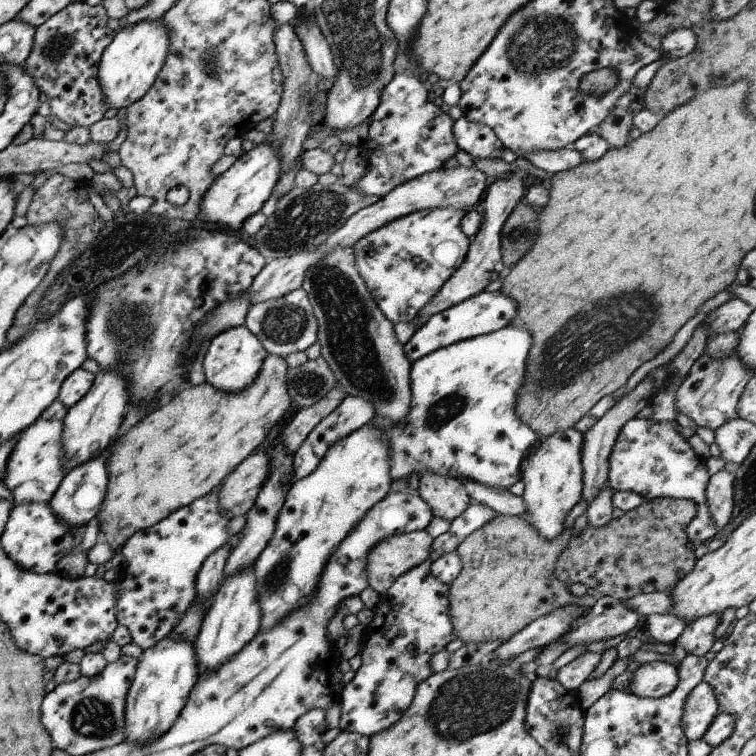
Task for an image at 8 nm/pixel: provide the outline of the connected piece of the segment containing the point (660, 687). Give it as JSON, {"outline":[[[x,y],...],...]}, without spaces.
{"outline":[[[652,661],[636,668],[626,692],[639,697],[660,698],[670,694],[676,688],[678,680],[676,662]]]}

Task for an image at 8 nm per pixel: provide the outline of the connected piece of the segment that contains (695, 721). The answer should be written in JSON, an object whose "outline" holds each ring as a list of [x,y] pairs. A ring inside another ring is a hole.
{"outline":[[[702,681],[688,694],[682,714],[682,728],[689,742],[700,740],[718,714],[718,701],[712,687]]]}

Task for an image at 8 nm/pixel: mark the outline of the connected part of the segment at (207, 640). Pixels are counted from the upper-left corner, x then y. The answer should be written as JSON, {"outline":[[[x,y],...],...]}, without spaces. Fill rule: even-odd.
{"outline":[[[246,568],[236,576],[226,578],[213,596],[211,607],[206,610],[200,632],[193,642],[196,662],[200,672],[218,670],[222,664],[230,662],[260,630],[262,612],[258,606],[258,590],[253,568]]]}

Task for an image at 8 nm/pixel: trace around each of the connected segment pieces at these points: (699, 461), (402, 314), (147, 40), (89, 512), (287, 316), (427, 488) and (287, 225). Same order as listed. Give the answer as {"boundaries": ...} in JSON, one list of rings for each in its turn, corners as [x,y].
{"boundaries":[[[[630,419],[618,433],[608,458],[607,484],[615,491],[640,494],[644,500],[658,497],[691,500],[697,506],[697,513],[692,524],[688,525],[687,537],[690,542],[706,543],[710,538],[713,540],[720,529],[714,524],[706,500],[706,487],[711,474],[706,466],[707,460],[696,455],[679,430],[677,420]]],[[[453,208],[419,210],[376,228],[356,242],[358,274],[378,308],[394,325],[412,322],[466,260],[470,241],[460,226],[465,212]]],[[[144,20],[115,33],[114,40],[102,53],[98,66],[98,82],[108,108],[128,108],[150,90],[166,62],[169,46],[170,34],[161,20]]],[[[109,449],[100,454],[98,458],[92,458],[90,462],[84,462],[76,466],[74,470],[65,473],[58,490],[50,499],[48,506],[56,514],[58,520],[64,520],[70,526],[78,526],[84,529],[86,524],[96,517],[105,498],[108,484],[108,470],[106,470],[106,460],[108,460]]],[[[304,288],[262,304],[251,306],[245,316],[244,325],[262,342],[268,355],[274,354],[283,359],[298,351],[304,351],[318,340],[318,322],[313,312],[313,304]]],[[[425,474],[419,478],[416,492],[430,506],[433,516],[452,521],[471,503],[464,484],[457,478],[441,474]]],[[[336,182],[330,185],[316,183],[311,187],[294,186],[278,199],[276,214],[268,217],[266,226],[263,226],[254,234],[254,248],[262,253],[262,256],[270,259],[294,256],[298,252],[310,252],[316,250],[320,244],[326,242],[330,234],[340,230],[345,222],[354,216],[355,212],[378,202],[378,196],[366,196],[360,192],[354,192],[350,186]]]]}

